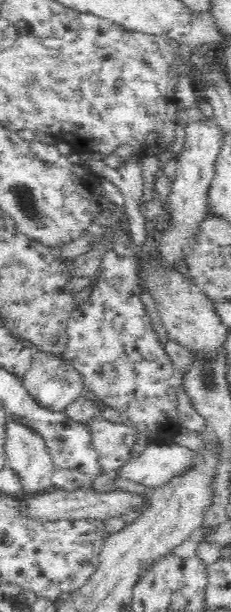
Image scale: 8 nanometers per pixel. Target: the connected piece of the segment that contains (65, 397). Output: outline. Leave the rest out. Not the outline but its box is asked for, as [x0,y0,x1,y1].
[21,351,85,412]

